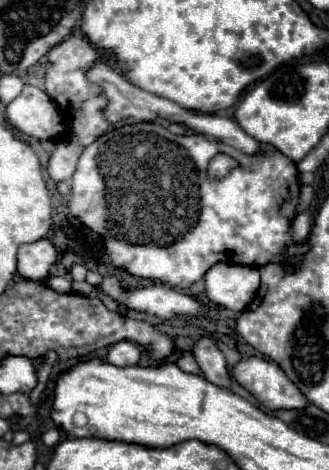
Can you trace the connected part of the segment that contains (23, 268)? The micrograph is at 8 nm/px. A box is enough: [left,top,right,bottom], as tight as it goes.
[17,238,57,280]

